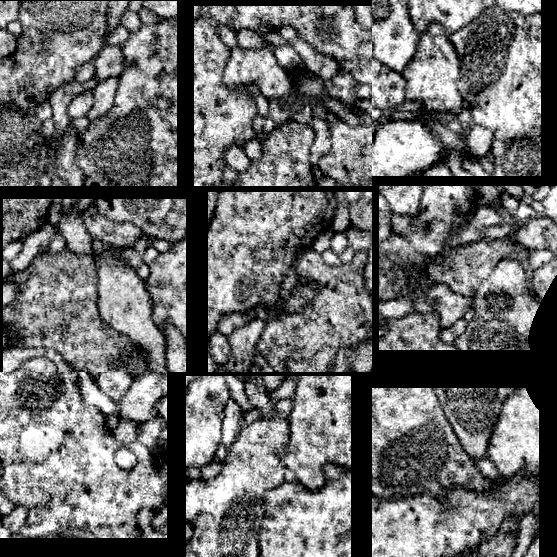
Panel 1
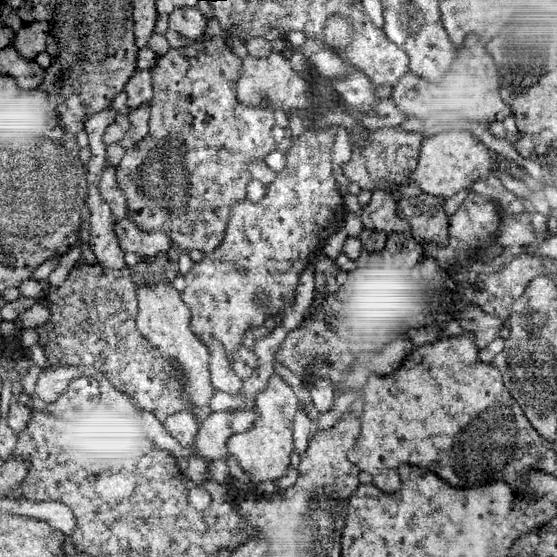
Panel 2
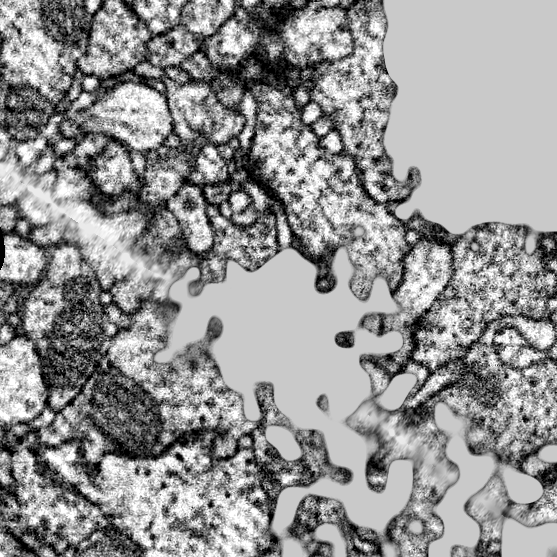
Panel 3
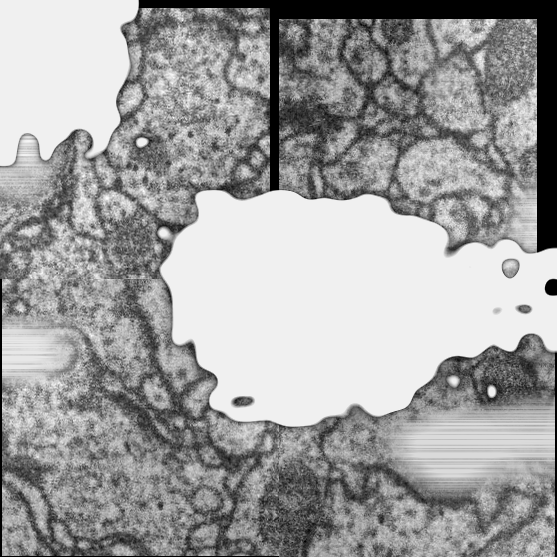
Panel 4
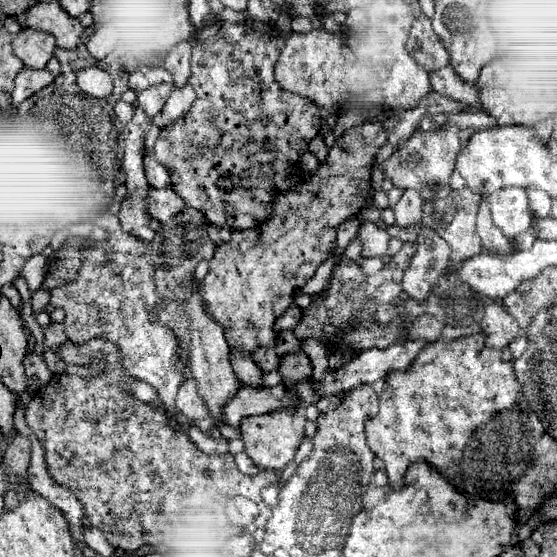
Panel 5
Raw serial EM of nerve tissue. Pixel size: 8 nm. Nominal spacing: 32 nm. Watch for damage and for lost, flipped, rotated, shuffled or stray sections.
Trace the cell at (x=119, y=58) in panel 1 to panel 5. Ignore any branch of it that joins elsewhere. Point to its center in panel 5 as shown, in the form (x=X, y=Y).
(x=176, y=62)

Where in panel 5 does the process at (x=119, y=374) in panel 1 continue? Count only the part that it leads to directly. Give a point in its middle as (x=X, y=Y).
(x=189, y=403)

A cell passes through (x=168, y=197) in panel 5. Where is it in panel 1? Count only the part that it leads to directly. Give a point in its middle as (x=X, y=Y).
(x=124, y=235)

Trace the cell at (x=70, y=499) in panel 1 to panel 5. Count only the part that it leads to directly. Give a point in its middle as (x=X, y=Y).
(x=140, y=480)

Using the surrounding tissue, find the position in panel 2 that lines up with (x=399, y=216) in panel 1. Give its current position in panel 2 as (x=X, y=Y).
(x=428, y=240)

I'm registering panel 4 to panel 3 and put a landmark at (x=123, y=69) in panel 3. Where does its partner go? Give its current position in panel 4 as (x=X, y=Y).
(x=445, y=124)

